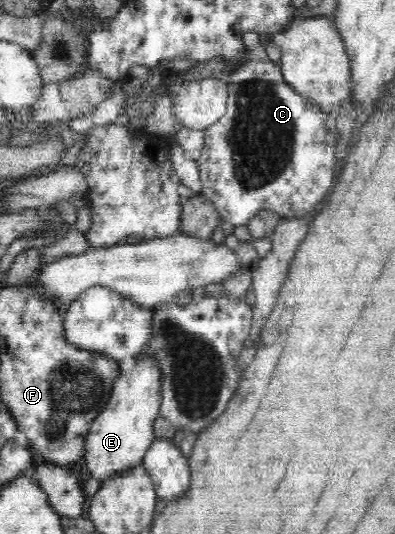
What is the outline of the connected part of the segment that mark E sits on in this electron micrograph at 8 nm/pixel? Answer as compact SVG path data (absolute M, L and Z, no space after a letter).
M138 355L122 367L121 376L101 413L91 422L84 446L85 463L99 481L109 481L141 465L154 436L153 423L160 415L160 372L156 363Z

